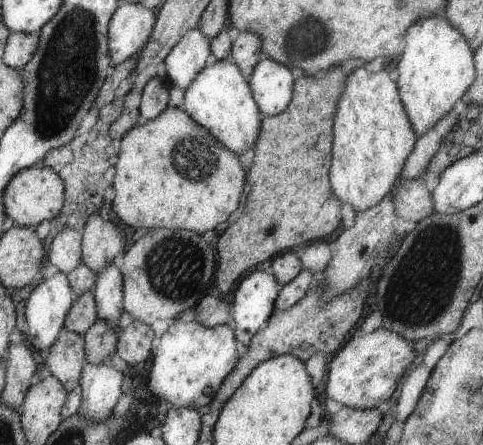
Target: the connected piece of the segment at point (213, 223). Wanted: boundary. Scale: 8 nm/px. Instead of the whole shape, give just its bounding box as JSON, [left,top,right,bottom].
[111,76,245,234]

